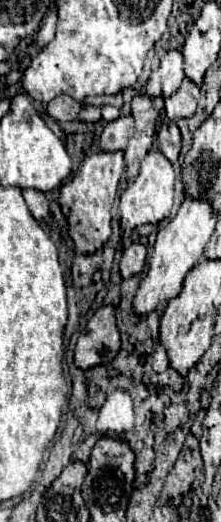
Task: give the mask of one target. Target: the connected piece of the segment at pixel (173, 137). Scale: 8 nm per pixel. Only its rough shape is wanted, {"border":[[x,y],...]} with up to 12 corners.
{"border":[[164,119],[156,145],[178,171],[181,133],[176,121]]}

